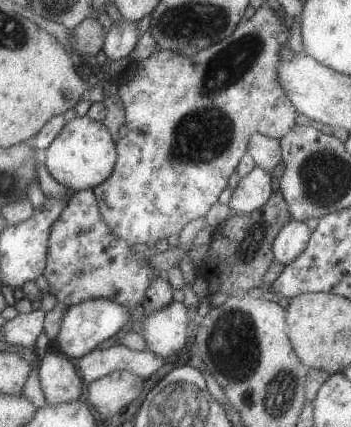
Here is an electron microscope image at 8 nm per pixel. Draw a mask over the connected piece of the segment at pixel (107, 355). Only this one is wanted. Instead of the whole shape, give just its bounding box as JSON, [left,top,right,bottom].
[74,344,164,385]

